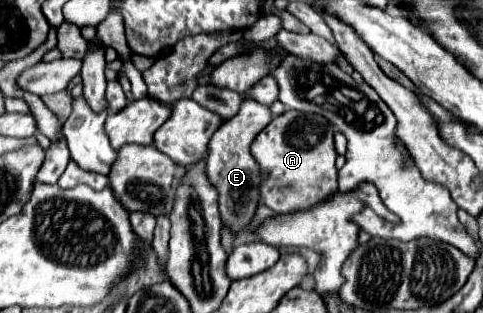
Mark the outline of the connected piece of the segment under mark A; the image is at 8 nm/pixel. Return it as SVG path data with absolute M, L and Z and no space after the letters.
M287 110L257 134L251 144L251 154L259 164L261 184L259 198L277 214L305 210L337 190L337 166L335 166L335 128L319 114L301 114Z

